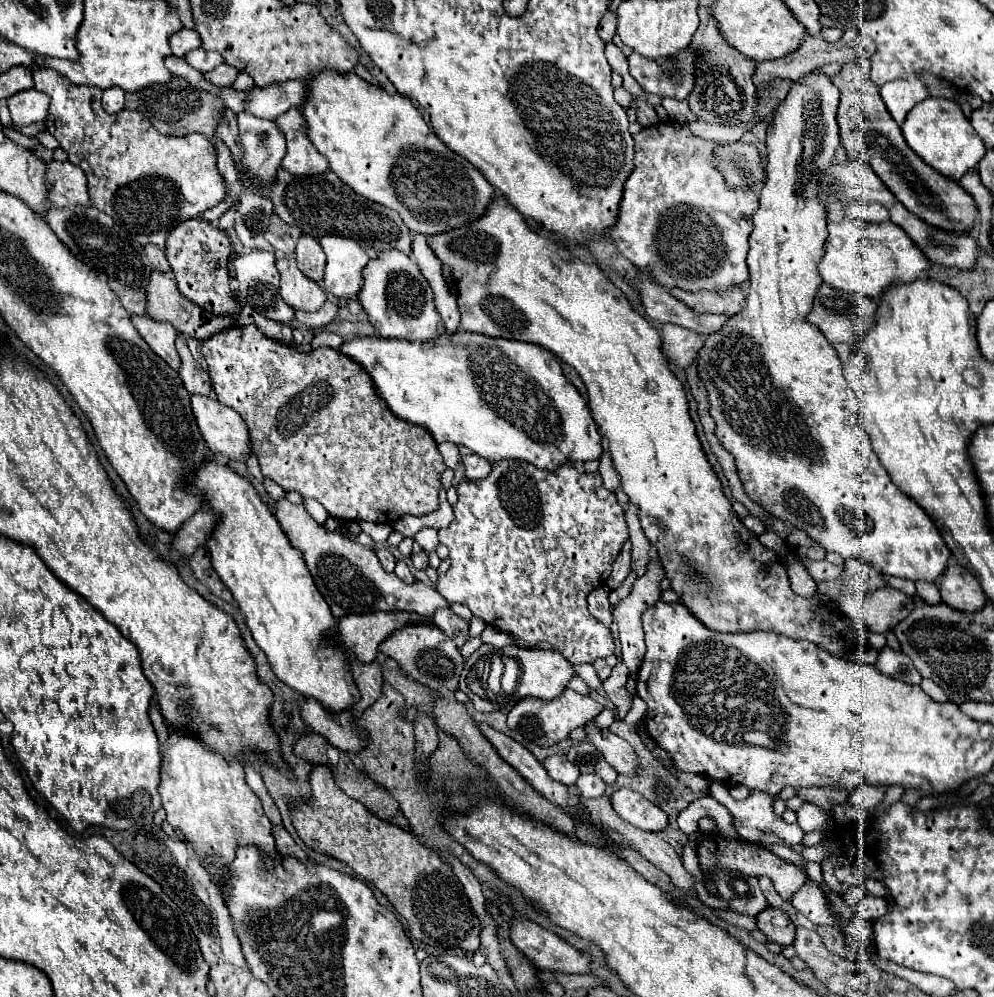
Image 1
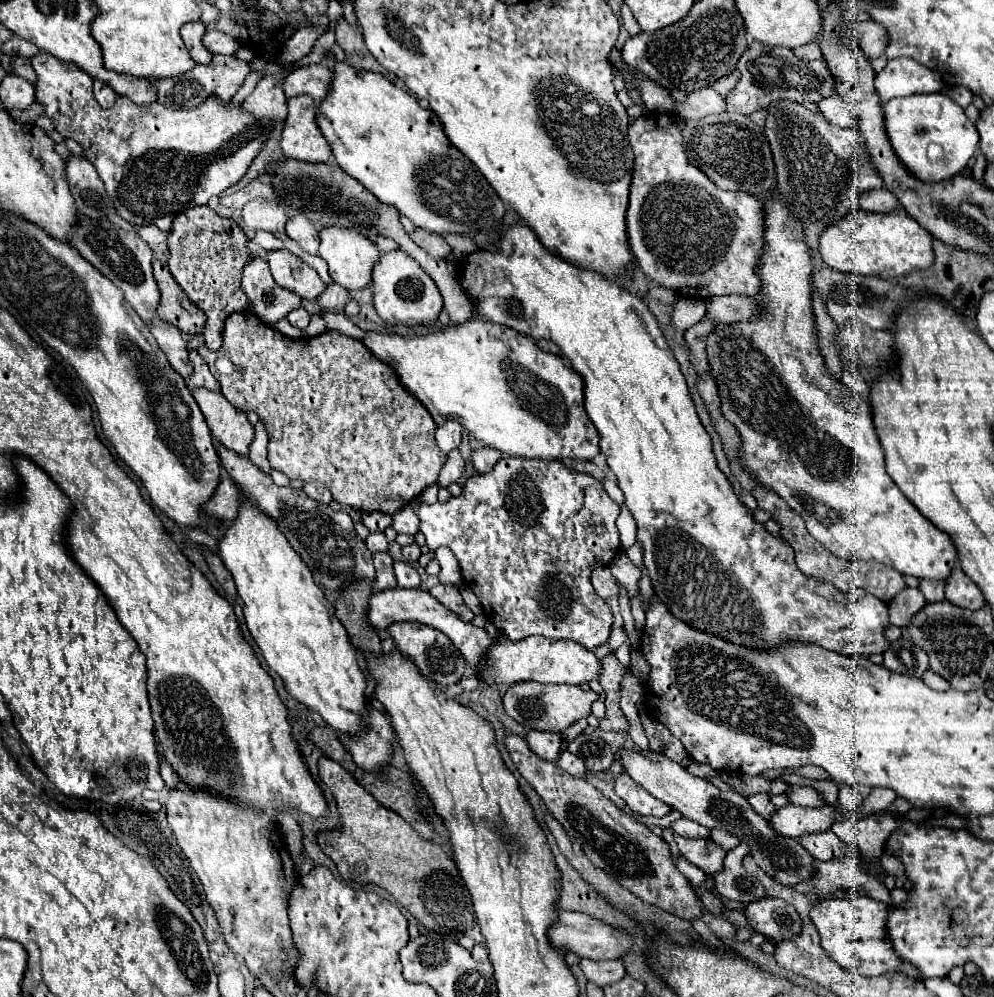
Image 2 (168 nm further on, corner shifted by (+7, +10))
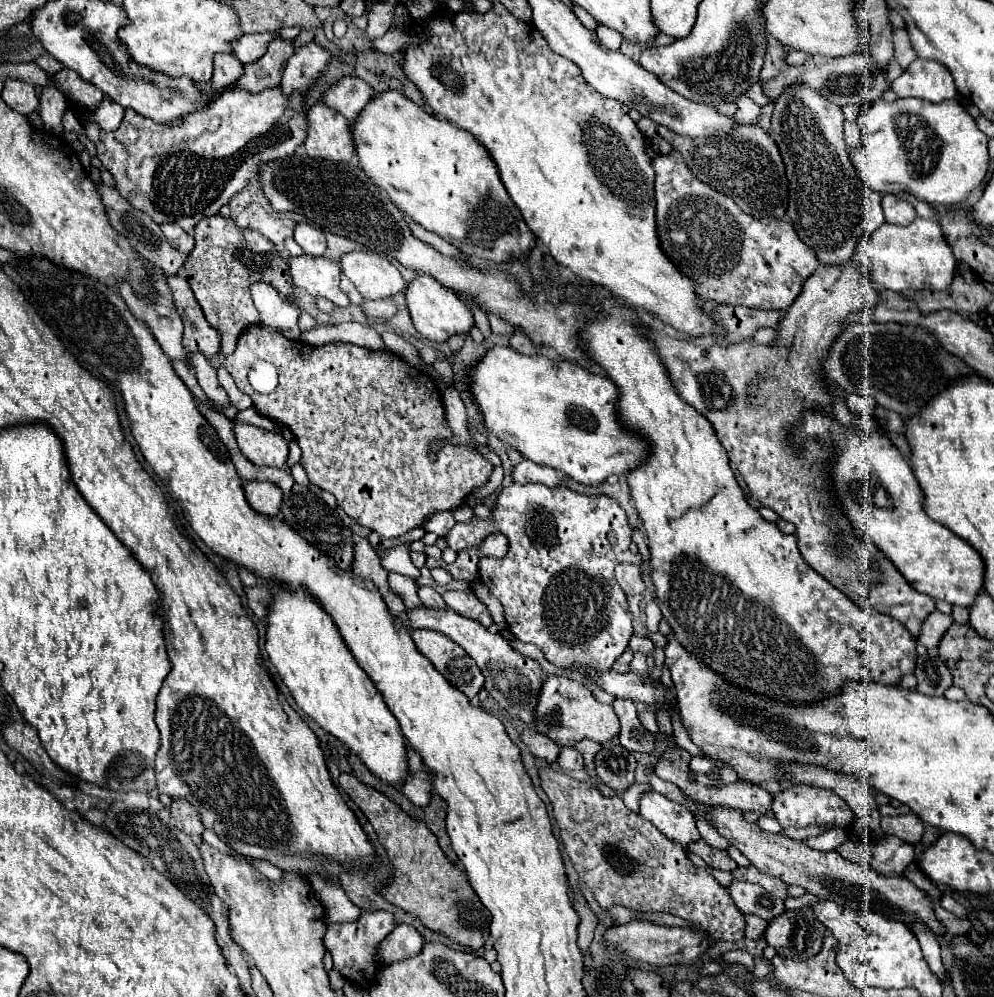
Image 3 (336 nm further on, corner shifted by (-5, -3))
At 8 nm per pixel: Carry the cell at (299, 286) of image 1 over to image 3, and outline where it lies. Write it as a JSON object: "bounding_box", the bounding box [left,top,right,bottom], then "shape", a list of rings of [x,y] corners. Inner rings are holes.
{"bounding_box":[288,255,350,307],"shape":[[[298,255],[290,257],[288,265],[292,269],[294,285],[304,289],[314,297],[330,299],[338,307],[348,307],[350,299],[346,293],[340,291],[340,265],[332,257],[312,257],[312,255]]]}

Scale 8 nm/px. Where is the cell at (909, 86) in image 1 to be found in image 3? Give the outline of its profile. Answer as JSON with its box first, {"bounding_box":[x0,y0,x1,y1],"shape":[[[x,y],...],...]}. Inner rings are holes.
{"bounding_box":[892,59,958,103],"shape":[[[916,59],[910,63],[910,67],[892,83],[892,91],[898,97],[920,97],[932,103],[958,95],[950,71],[932,59]]]}

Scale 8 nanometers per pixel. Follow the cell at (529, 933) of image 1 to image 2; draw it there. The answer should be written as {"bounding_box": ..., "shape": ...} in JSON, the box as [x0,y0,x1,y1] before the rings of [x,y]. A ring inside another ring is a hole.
{"bounding_box":[548,910,630,960],"shape":[[[566,910],[558,912],[556,922],[548,930],[548,938],[556,950],[574,952],[576,956],[588,958],[588,960],[614,960],[614,958],[620,958],[630,948],[630,940],[624,934],[614,932],[610,926],[606,926],[600,920],[594,920],[586,914],[566,912]]]}

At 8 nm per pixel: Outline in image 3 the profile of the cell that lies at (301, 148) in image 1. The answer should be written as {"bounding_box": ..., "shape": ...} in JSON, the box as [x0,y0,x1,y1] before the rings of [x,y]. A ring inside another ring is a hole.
{"bounding_box":[304,103,356,163],"shape":[[[316,103],[314,107],[310,107],[308,119],[310,129],[304,141],[306,153],[316,159],[350,163],[356,153],[352,123],[326,103]]]}

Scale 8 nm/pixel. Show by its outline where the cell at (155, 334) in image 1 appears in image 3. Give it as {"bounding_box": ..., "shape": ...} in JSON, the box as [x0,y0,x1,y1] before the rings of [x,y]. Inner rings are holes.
{"bounding_box":[190,353,230,407],"shape":[[[192,353],[190,355],[190,363],[194,367],[194,373],[196,373],[196,379],[202,387],[202,391],[216,403],[228,407],[230,405],[230,399],[224,391],[220,391],[220,383],[218,383],[218,377],[216,377],[216,369],[206,361],[206,357],[202,353]]]}

